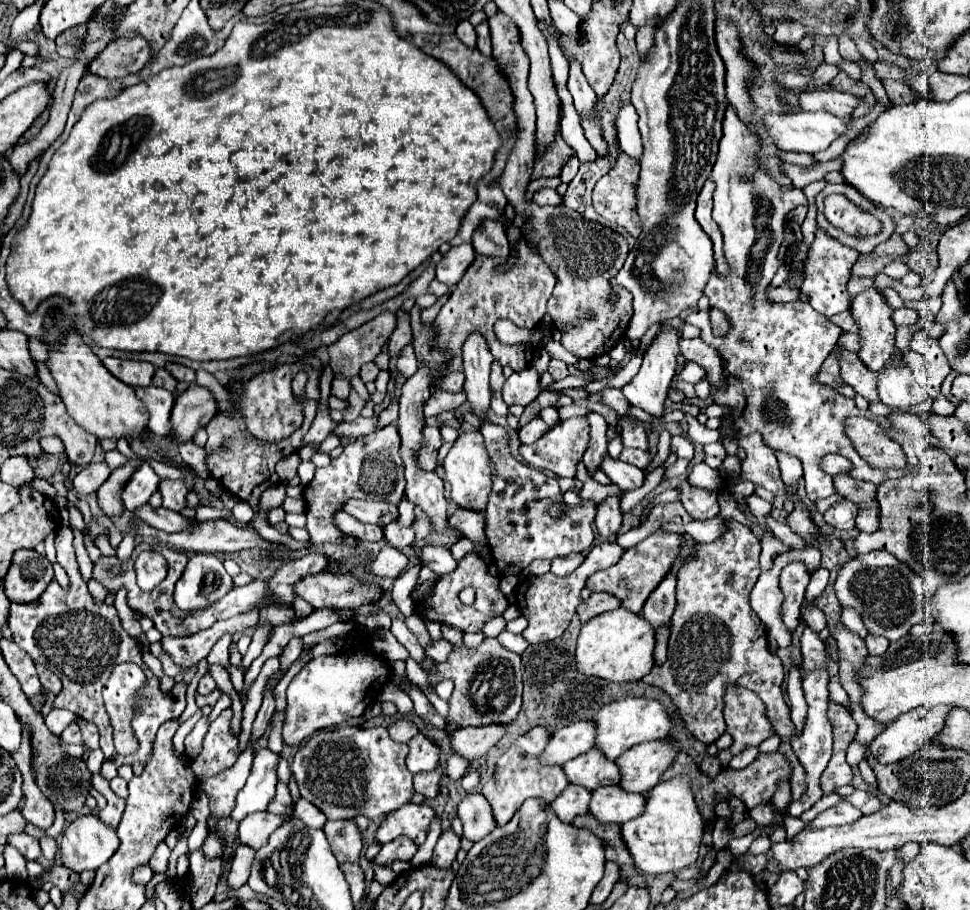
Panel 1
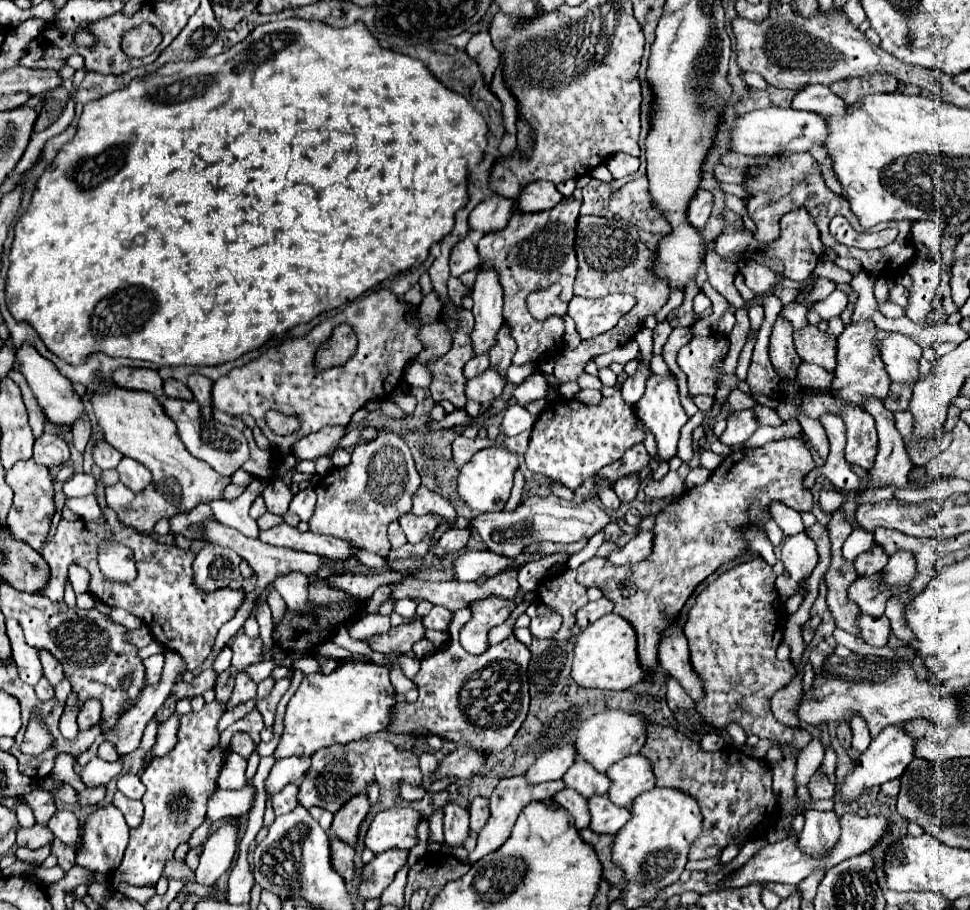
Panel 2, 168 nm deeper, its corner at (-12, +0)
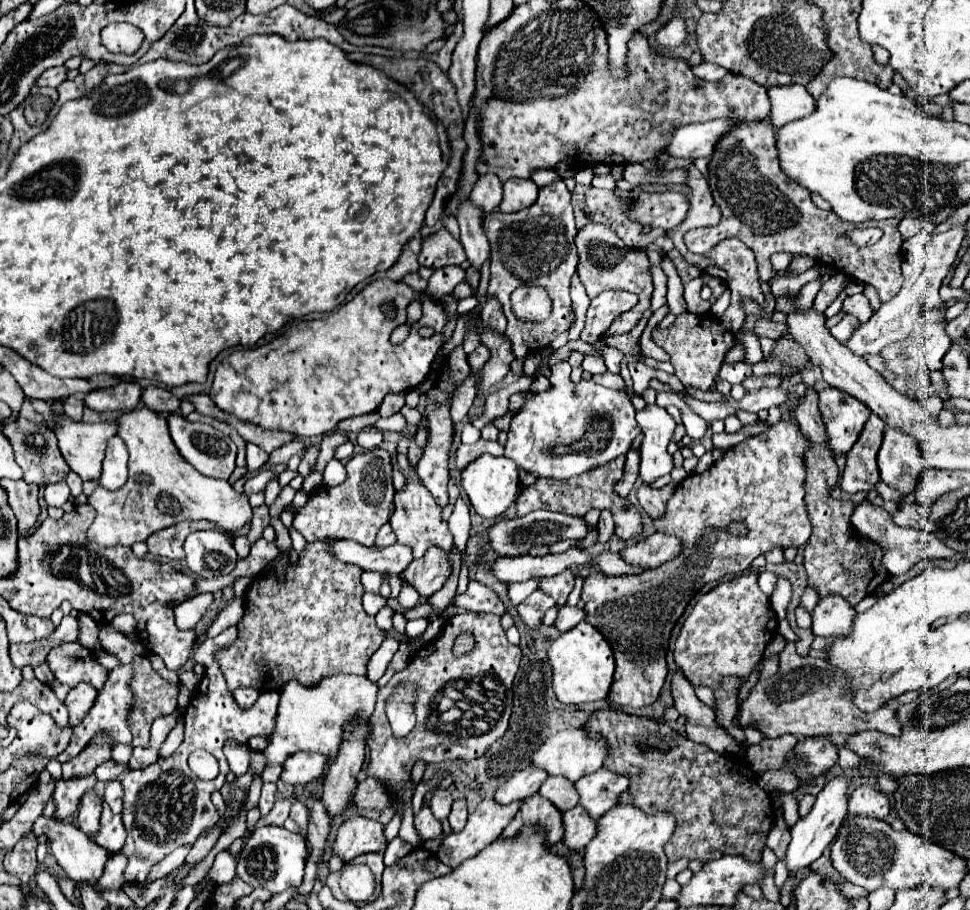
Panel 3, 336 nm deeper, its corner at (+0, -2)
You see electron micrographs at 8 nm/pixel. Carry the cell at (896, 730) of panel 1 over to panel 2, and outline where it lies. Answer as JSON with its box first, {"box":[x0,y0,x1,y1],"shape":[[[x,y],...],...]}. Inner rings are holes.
{"box":[840,724,916,800],"shape":[[[894,724],[894,726],[886,726],[868,746],[866,752],[862,752],[856,760],[856,766],[852,770],[852,774],[846,776],[842,788],[840,788],[840,796],[842,800],[854,800],[862,794],[862,790],[872,788],[872,786],[880,786],[882,782],[900,778],[902,772],[906,770],[906,766],[914,760],[914,744],[916,740],[904,730],[902,724]]]}

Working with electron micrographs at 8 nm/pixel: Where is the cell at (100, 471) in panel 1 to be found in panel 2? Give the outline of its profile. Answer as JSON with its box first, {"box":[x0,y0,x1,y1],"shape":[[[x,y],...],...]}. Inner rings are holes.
{"box":[64,474,96,496],"shape":[[[74,474],[68,482],[64,482],[66,496],[88,496],[96,494],[96,478],[92,474]]]}

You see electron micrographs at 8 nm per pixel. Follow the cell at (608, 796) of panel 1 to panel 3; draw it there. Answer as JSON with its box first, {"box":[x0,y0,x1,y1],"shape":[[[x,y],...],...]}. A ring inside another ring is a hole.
{"box":[562,806,596,852],"shape":[[[580,806],[568,810],[562,814],[564,824],[564,846],[574,852],[582,852],[592,838],[592,832],[596,832],[596,820],[592,820]]]}

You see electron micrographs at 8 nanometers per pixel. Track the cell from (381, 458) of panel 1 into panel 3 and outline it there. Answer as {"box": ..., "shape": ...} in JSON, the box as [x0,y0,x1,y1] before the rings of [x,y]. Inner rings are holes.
{"box":[294,448,394,546],"shape":[[[372,448],[366,450],[358,456],[354,456],[348,464],[348,478],[340,486],[334,488],[320,488],[318,492],[310,494],[308,504],[296,512],[294,516],[294,528],[308,540],[324,540],[328,536],[334,538],[348,538],[356,540],[364,546],[374,546],[376,532],[382,524],[388,522],[388,516],[392,514],[392,496],[394,496],[394,486],[392,486],[392,464],[390,464],[390,454],[382,448]],[[332,532],[346,532],[346,534],[332,534]]]}

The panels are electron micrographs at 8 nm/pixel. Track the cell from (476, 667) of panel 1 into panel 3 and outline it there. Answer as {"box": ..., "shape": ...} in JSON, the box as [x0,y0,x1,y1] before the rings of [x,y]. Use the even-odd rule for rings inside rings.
{"box":[368,612,522,848],"shape":[[[468,612],[468,614],[458,614],[458,616],[452,616],[448,622],[446,622],[446,628],[444,632],[430,644],[422,646],[412,662],[402,670],[402,672],[396,672],[390,682],[380,688],[378,692],[378,702],[376,702],[376,710],[372,714],[372,732],[368,736],[368,748],[370,748],[370,762],[368,762],[368,776],[376,778],[378,782],[382,782],[388,790],[392,798],[392,808],[396,812],[402,812],[402,826],[400,826],[400,832],[398,836],[404,840],[404,842],[410,842],[414,848],[422,846],[420,838],[416,838],[416,830],[414,830],[414,810],[412,810],[412,786],[410,786],[410,772],[414,768],[416,762],[426,762],[426,764],[432,764],[432,762],[444,762],[444,760],[474,760],[476,756],[482,756],[488,746],[492,742],[496,742],[508,728],[508,718],[510,718],[510,708],[512,708],[512,682],[514,682],[514,676],[518,672],[518,664],[522,660],[522,652],[518,646],[510,646],[508,640],[506,640],[506,632],[502,630],[500,626],[500,616],[496,614],[476,614],[476,612]],[[466,632],[472,632],[474,636],[474,648],[464,654],[464,656],[454,656],[452,648],[454,648],[454,642],[460,634],[466,634]],[[400,682],[414,682],[418,686],[418,700],[416,700],[416,716],[418,716],[418,722],[416,722],[416,728],[406,736],[406,738],[394,738],[392,730],[390,730],[390,722],[388,718],[384,716],[384,700],[390,696],[392,688]]]}

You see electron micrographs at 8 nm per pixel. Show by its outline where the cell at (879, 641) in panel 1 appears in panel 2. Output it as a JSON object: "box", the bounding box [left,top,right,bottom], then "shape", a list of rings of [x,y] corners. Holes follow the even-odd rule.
{"box":[860,616,890,648],"shape":[[[860,616],[860,630],[862,630],[862,638],[866,644],[876,646],[876,648],[884,648],[888,644],[888,636],[890,636],[890,620],[886,616],[874,618],[874,616]]]}

